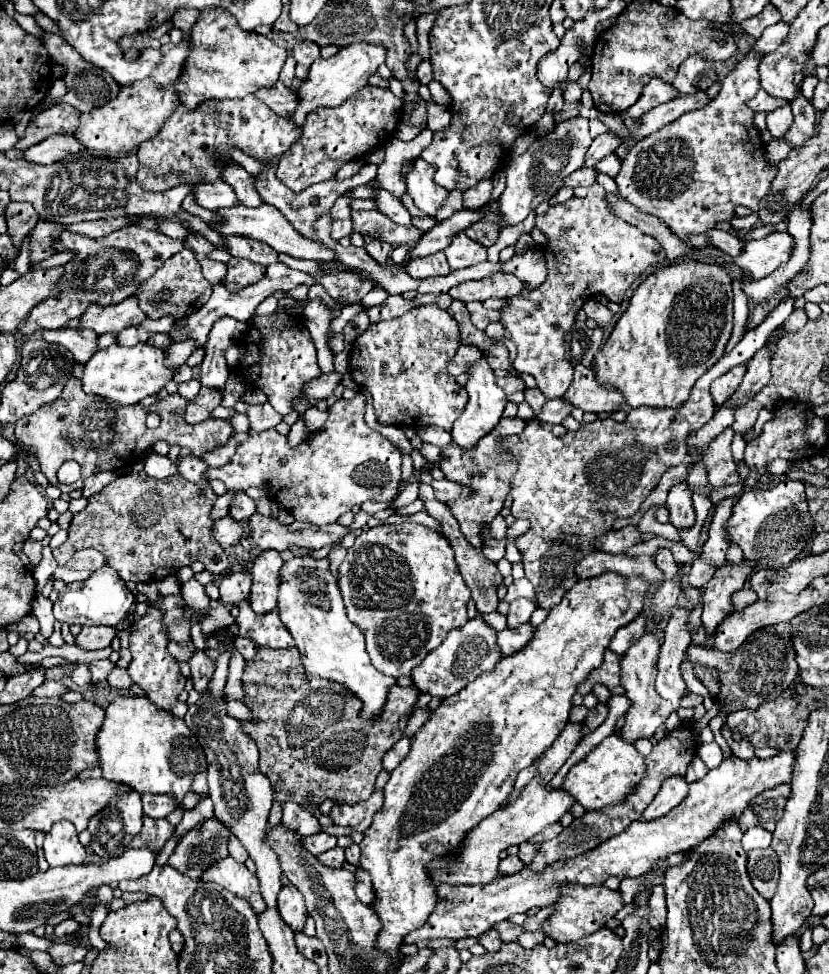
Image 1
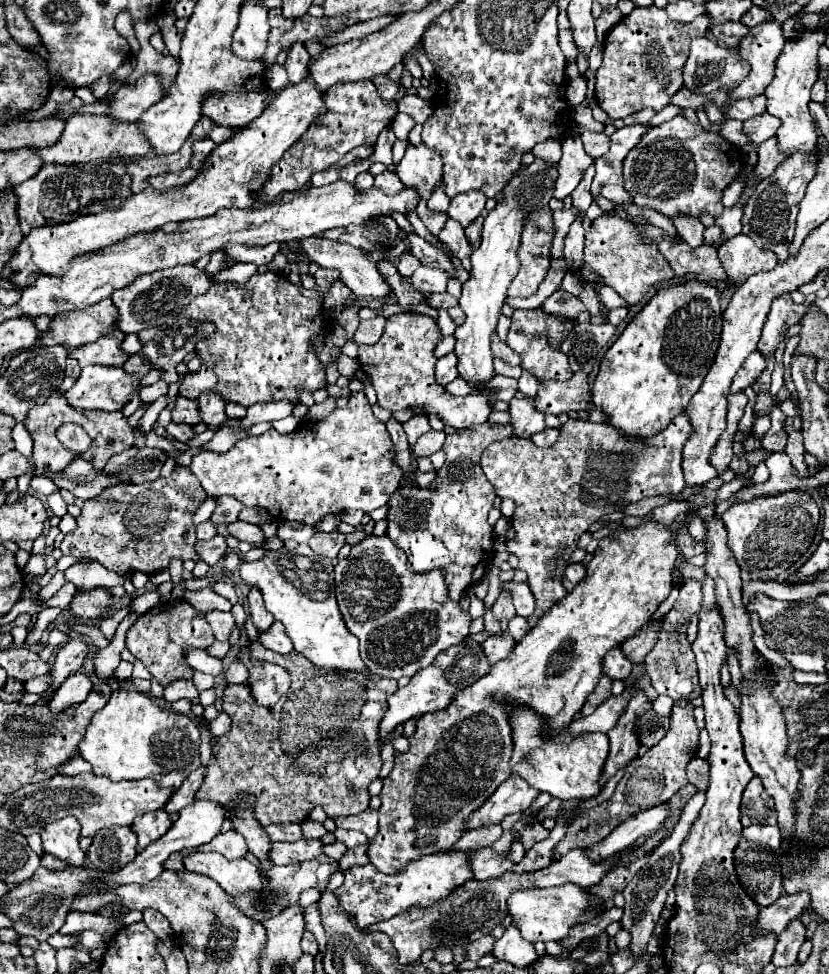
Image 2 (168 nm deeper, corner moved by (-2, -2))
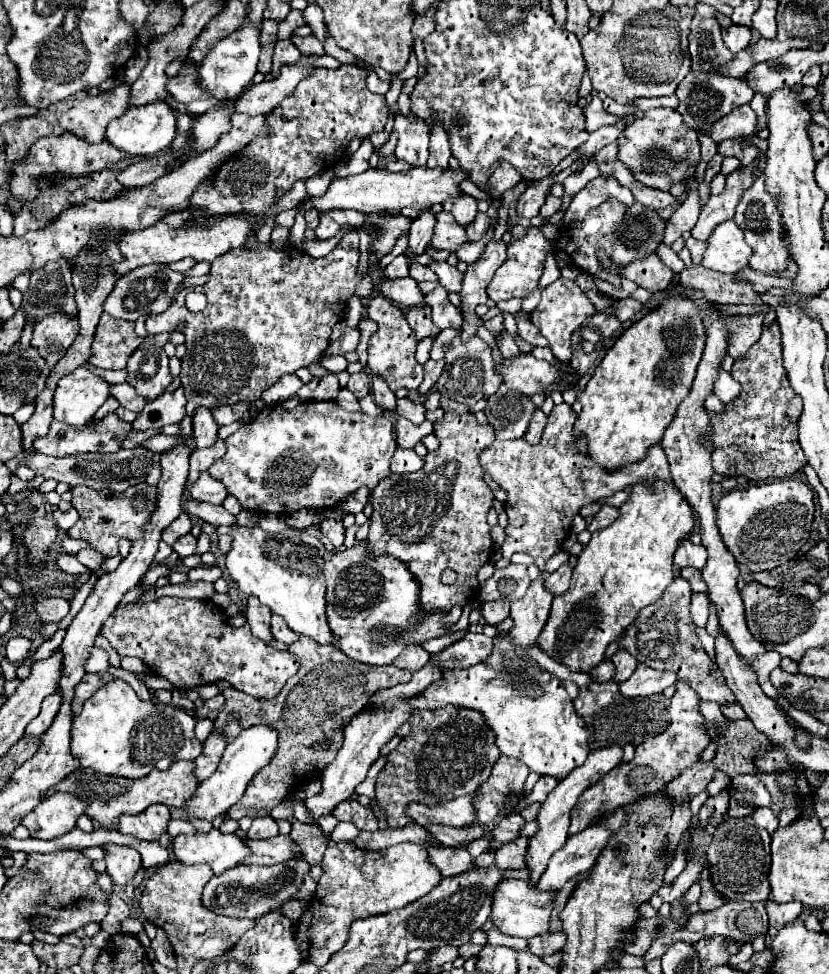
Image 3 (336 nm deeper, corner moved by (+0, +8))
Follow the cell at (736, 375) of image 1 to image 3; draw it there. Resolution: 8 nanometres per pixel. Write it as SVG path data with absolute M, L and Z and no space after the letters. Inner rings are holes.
M763 314L755 316L739 316L741 324L737 330L733 330L733 340L729 340L729 356L733 360L743 358L745 352L759 340L763 332Z

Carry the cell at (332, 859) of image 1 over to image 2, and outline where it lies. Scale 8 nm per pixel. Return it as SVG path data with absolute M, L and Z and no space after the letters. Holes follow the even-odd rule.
M321 854L319 858L313 858L309 862L299 862L293 866L273 866L271 870L267 870L267 878L271 878L271 886L267 886L267 890L259 890L259 894L255 890L249 890L247 894L241 894L239 898L231 896L231 902L235 902L239 906L239 910L243 910L243 914L247 914L249 918L255 918L255 922L265 922L267 918L273 918L287 906L295 906L299 902L299 894L303 890L307 890L307 888L323 890L333 872L337 872L337 862L327 858L325 854Z

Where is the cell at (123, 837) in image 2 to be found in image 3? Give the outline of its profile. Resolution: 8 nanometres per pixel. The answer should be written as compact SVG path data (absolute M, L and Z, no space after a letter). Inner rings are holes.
M105 844L105 864L107 874L115 882L115 886L125 886L127 880L135 876L135 872L141 868L141 854L129 846L117 846L117 844Z

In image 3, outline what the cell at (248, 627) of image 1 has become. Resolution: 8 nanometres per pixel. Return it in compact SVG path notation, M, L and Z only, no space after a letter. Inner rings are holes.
M279 616L271 618L271 634L273 634L275 640L285 642L285 644L293 644L299 638L293 630L289 630L289 626L285 624L285 620L281 620Z

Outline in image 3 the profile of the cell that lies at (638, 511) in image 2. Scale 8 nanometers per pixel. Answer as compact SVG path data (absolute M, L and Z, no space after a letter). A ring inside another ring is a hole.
M603 504L603 508L595 514L593 522L591 522L587 528L589 528L589 532L601 530L601 528L605 528L605 526L613 524L613 520L617 520L617 516L619 516L619 508L609 506L609 504Z

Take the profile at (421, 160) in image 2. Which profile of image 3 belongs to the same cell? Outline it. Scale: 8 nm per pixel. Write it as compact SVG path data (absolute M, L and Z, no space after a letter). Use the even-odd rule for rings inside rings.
M397 114L393 130L399 136L397 150L395 150L397 160L407 162L411 168L427 166L431 132L425 126L425 122L421 118L417 118L417 116L411 116L411 114L409 116Z

